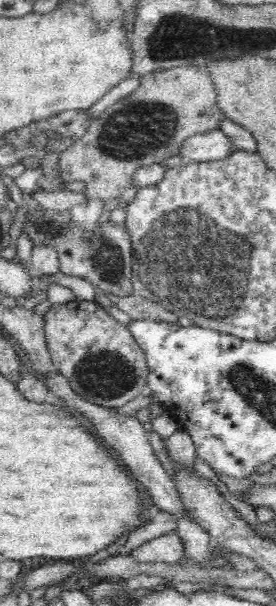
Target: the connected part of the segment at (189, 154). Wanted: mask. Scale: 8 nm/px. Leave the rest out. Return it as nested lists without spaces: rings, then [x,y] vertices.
[[[221,128],[195,134],[180,149],[185,161],[222,160],[239,150],[229,134]]]

